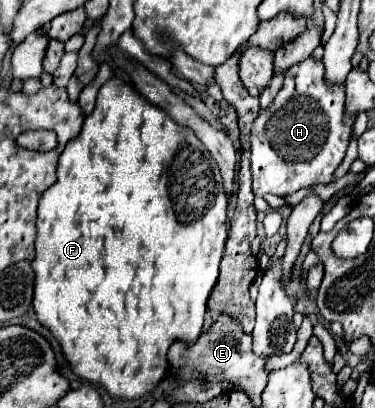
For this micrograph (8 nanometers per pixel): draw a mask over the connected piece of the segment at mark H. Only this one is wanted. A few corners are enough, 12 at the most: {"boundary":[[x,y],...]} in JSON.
{"boundary":[[312,57],[252,125],[256,197],[328,185],[352,117]]}

